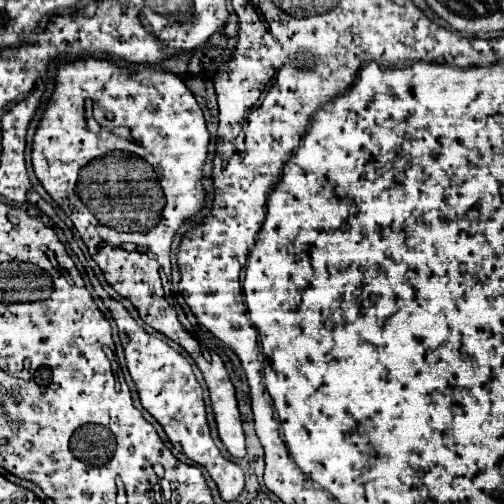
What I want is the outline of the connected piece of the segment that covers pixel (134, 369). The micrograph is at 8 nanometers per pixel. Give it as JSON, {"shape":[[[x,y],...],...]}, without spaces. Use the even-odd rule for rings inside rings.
{"shape":[[[106,306],[106,308],[116,320],[118,336],[124,346],[126,364],[136,384],[142,406],[160,422],[160,426],[164,428],[168,440],[176,450],[180,450],[192,462],[204,466],[210,472],[210,478],[216,482],[222,500],[228,500],[228,502],[236,500],[244,488],[244,472],[238,464],[222,458],[222,454],[218,452],[216,444],[210,438],[202,388],[192,372],[192,366],[164,340],[144,332],[124,306]]]}

